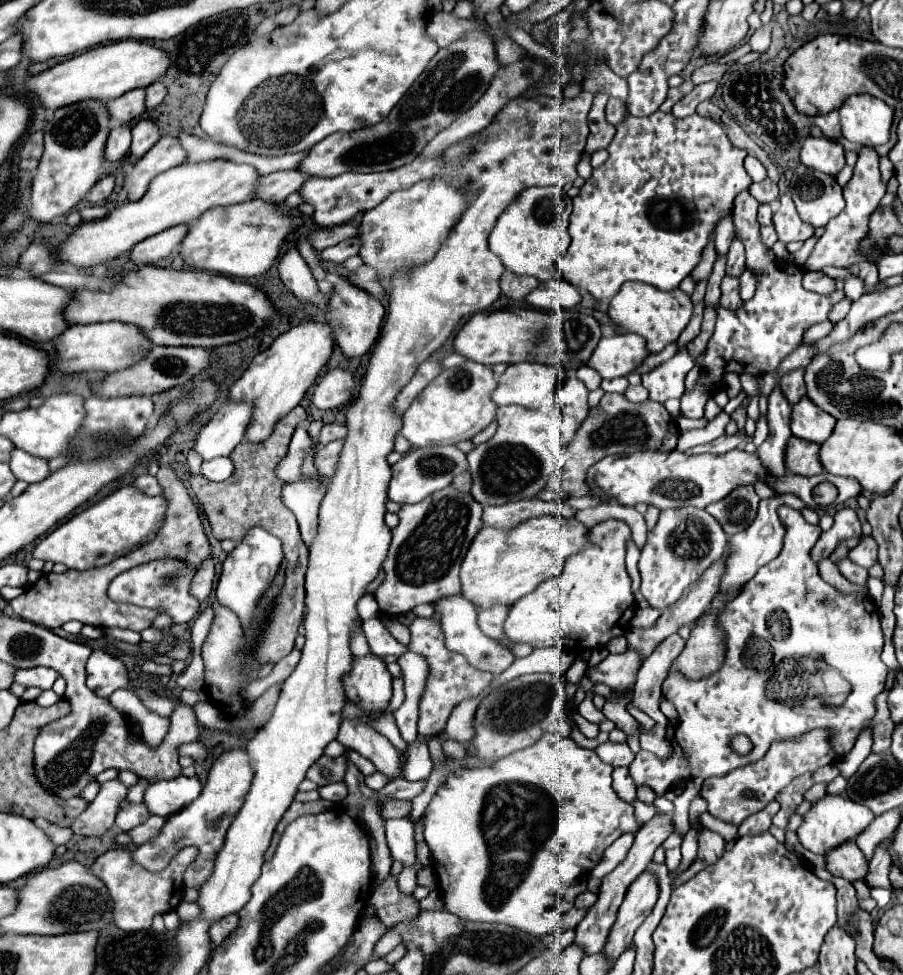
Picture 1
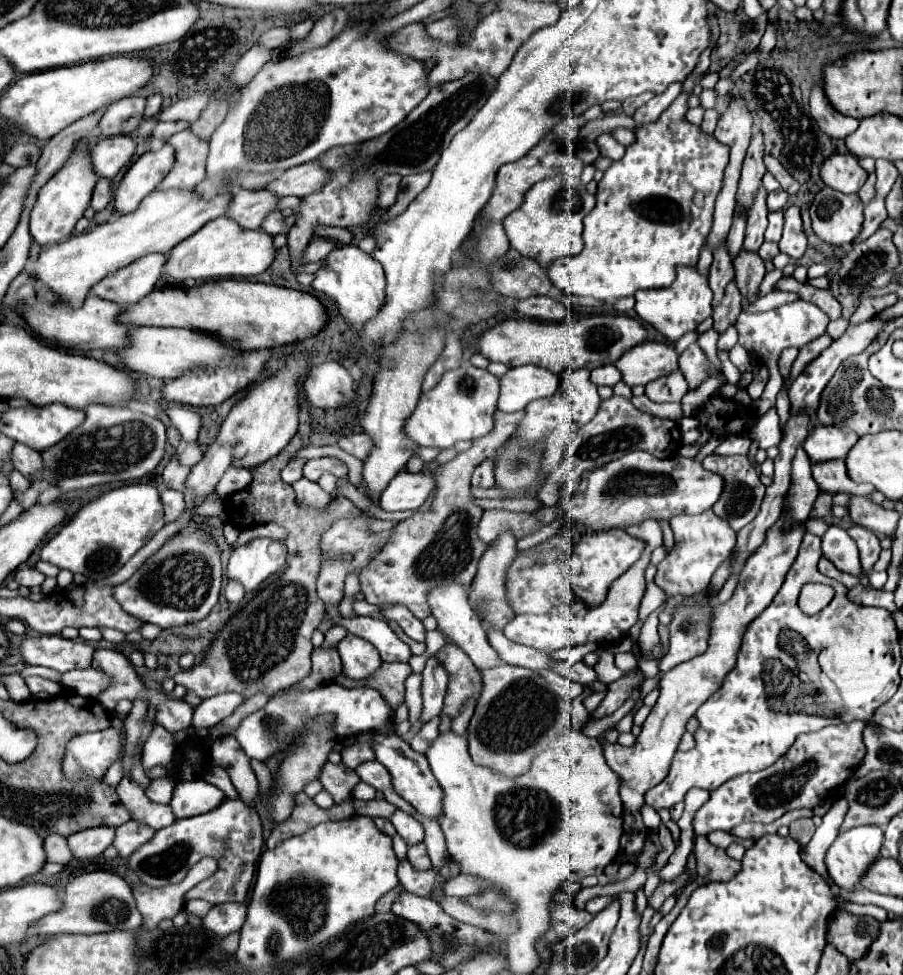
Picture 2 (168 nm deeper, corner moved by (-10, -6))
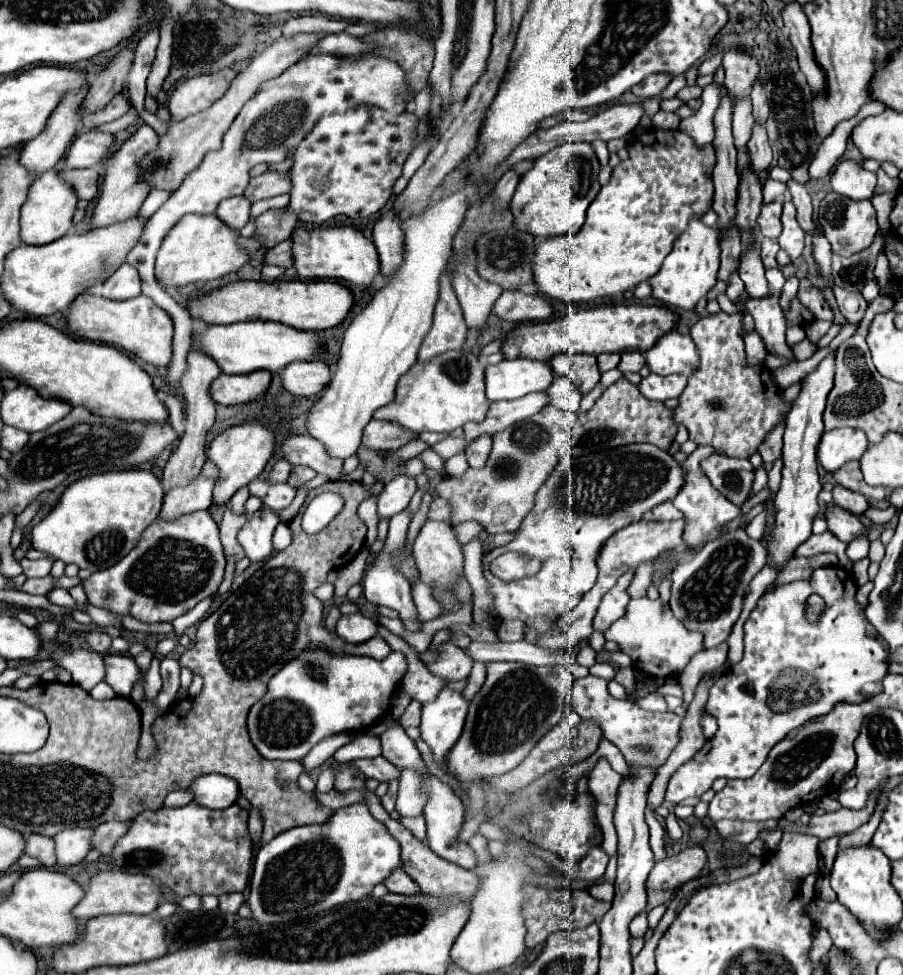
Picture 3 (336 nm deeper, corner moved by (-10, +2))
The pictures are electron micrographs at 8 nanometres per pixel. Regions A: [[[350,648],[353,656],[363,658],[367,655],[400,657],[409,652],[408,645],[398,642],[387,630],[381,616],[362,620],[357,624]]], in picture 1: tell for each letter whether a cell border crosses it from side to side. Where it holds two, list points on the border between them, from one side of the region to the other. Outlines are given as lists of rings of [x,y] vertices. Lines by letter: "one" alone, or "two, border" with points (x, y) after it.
A: two, border (362, 622), (361, 631), (372, 654)

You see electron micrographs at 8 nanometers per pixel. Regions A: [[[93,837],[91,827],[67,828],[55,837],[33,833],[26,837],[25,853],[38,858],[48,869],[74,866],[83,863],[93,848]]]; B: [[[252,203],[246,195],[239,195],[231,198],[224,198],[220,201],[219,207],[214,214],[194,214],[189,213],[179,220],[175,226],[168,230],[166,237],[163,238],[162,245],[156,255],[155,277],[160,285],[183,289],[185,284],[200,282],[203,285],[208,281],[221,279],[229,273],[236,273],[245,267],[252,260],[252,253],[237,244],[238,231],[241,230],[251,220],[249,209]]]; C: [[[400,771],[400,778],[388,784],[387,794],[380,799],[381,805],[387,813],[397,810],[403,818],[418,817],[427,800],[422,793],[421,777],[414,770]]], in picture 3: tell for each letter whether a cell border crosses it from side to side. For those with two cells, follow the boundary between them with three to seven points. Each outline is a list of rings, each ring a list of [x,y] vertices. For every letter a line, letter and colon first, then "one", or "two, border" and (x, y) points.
A: two, border (53, 837), (54, 852), (57, 866)
B: two, border (216, 212), (216, 215), (224, 223), (237, 231)
C: two, border (398, 780), (395, 795), (394, 809)

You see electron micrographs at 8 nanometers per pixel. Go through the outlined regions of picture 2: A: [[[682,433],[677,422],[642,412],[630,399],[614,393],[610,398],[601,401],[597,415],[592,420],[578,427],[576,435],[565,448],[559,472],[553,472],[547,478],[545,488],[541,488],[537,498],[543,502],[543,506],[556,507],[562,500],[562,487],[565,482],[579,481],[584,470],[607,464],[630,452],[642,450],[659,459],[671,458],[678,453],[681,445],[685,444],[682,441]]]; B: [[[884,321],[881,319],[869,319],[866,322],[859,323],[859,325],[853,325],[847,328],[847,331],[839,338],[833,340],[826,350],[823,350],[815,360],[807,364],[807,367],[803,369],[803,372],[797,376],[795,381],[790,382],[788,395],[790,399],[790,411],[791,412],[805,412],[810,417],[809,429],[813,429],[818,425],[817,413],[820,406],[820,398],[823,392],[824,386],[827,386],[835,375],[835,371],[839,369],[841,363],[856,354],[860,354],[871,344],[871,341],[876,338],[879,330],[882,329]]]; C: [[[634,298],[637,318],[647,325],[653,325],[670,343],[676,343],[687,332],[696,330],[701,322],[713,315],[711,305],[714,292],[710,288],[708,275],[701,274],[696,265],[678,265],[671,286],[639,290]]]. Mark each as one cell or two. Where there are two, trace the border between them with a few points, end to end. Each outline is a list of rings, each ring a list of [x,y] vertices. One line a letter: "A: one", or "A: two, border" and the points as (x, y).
A: one
B: one
C: one

